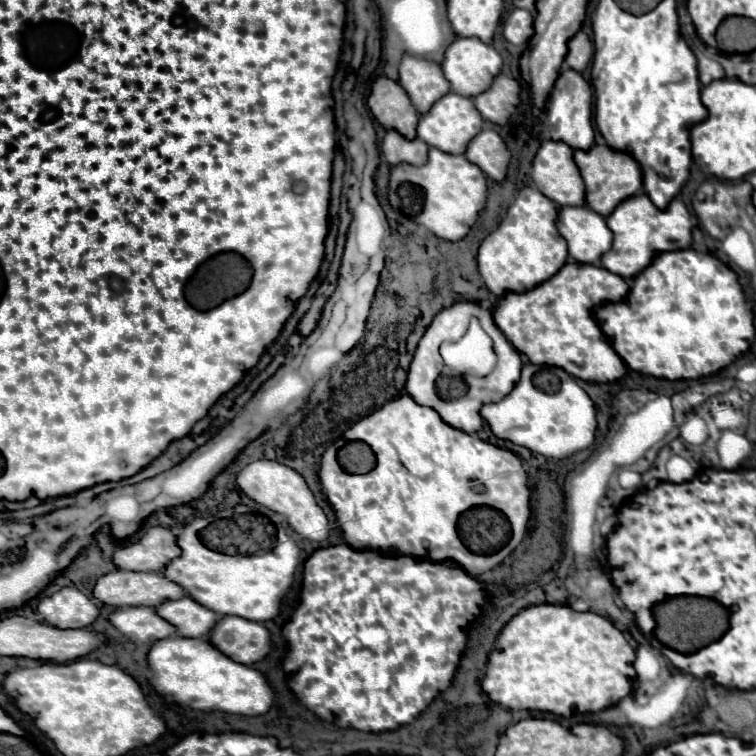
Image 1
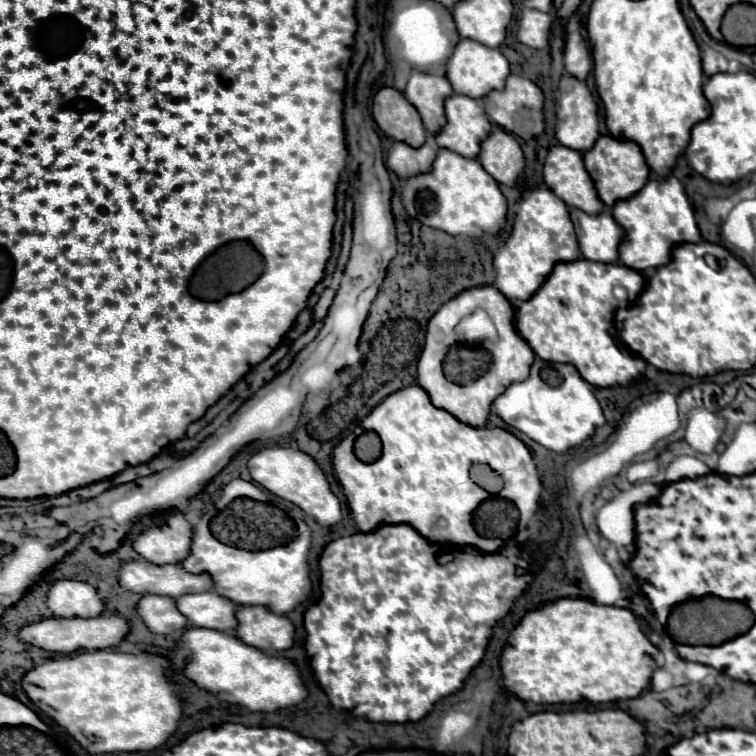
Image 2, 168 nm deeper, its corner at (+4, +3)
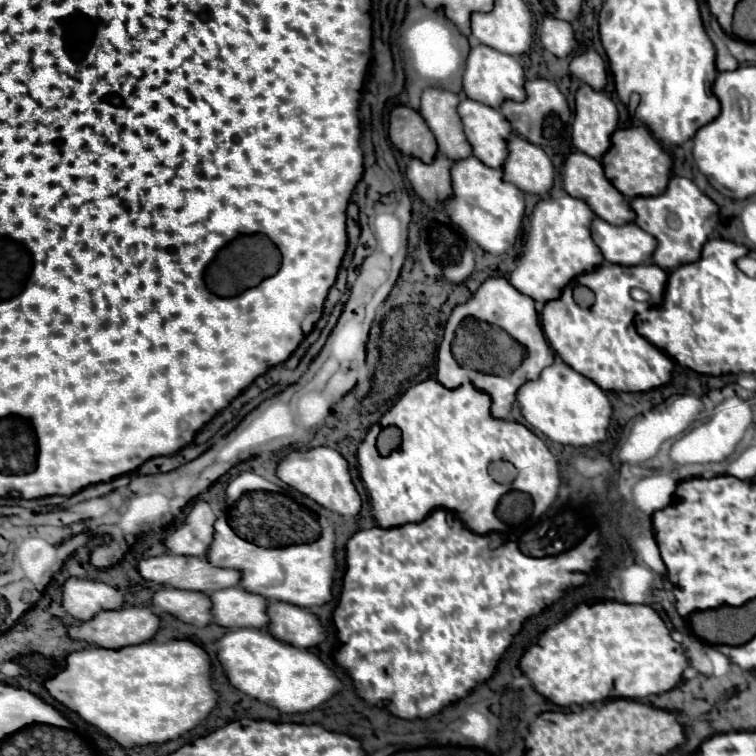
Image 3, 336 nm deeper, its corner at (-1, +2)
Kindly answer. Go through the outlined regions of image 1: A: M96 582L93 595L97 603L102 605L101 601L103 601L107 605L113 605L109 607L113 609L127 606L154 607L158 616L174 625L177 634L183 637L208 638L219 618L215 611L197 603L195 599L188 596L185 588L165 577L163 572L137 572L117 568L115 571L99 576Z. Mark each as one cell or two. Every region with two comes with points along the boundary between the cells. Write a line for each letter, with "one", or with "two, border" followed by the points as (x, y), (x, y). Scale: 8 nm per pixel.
A: two, border (187, 596), (165, 600), (156, 608)

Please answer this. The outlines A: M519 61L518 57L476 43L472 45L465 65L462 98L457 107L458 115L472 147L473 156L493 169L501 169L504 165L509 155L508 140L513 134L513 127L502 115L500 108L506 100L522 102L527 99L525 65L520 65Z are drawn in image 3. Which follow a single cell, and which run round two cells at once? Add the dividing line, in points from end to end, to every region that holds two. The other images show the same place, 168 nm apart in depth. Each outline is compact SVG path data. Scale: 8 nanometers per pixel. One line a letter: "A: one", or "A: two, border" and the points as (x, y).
A: two, border (462, 97), (472, 98), (499, 110)

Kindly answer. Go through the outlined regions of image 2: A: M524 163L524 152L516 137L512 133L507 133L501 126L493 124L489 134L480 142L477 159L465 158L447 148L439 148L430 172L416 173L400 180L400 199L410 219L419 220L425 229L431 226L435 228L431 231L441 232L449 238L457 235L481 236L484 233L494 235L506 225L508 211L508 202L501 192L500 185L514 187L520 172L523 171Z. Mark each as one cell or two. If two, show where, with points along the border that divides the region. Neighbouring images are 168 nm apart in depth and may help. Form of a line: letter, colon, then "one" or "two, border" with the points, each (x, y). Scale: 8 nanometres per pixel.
A: two, border (477, 159), (480, 165), (499, 185)

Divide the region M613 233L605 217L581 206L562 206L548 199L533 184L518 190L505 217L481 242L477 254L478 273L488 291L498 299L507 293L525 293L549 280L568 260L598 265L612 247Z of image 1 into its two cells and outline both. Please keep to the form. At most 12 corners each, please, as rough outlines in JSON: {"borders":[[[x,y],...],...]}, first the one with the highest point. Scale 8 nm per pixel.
{"borders":[[[518,190],[481,242],[478,273],[498,299],[568,263],[558,205]],[[559,207],[557,227],[574,262],[600,266],[612,247],[606,218]]]}

